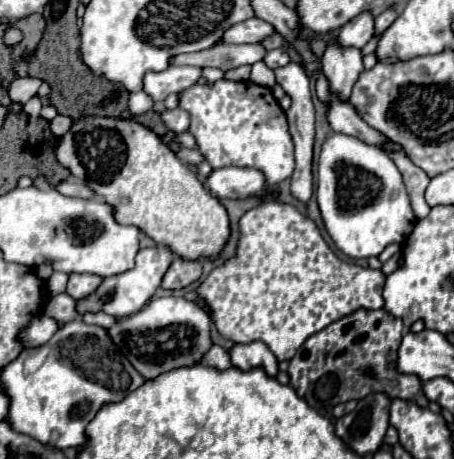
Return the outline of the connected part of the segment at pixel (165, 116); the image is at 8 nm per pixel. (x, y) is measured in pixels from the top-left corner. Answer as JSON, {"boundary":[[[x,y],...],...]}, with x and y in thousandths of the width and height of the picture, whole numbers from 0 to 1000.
{"boundary":[[[361,237],[361,242],[352,246],[352,255],[357,255],[357,268],[361,268],[370,281],[379,281],[379,285],[388,285],[388,290],[414,285],[414,264],[419,264],[419,255],[414,255],[414,246],[405,246],[401,237]]]}

